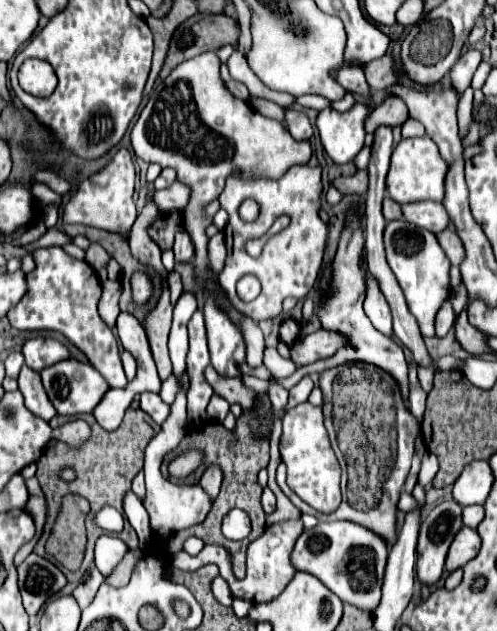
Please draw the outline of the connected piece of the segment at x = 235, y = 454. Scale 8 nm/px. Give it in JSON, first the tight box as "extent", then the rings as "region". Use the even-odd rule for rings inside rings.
{"extent":[166,415,268,579],"region":[[[242,415],[238,419],[238,427],[234,433],[226,431],[224,425],[220,423],[212,423],[212,421],[206,421],[202,423],[200,427],[190,427],[188,435],[184,437],[182,441],[182,451],[188,451],[188,449],[200,449],[204,453],[204,465],[220,465],[224,469],[224,481],[222,481],[222,489],[218,493],[218,497],[214,499],[214,505],[212,505],[212,511],[208,513],[208,517],[204,519],[204,523],[196,525],[196,527],[190,527],[190,529],[184,529],[176,535],[172,535],[166,543],[166,551],[168,553],[176,553],[182,549],[182,543],[194,535],[194,537],[200,537],[206,545],[224,545],[228,551],[230,551],[230,557],[232,557],[232,571],[238,579],[243,579],[246,575],[246,545],[252,541],[252,539],[258,539],[262,533],[264,533],[264,527],[266,527],[266,515],[260,507],[260,495],[262,495],[262,487],[258,485],[258,471],[262,467],[268,465],[268,439],[254,439],[252,433],[248,431],[248,425],[246,425],[248,417]],[[234,507],[240,507],[242,511],[246,511],[252,519],[252,533],[250,537],[239,541],[233,541],[226,539],[220,531],[220,525],[222,525],[222,517],[234,509]]]}

